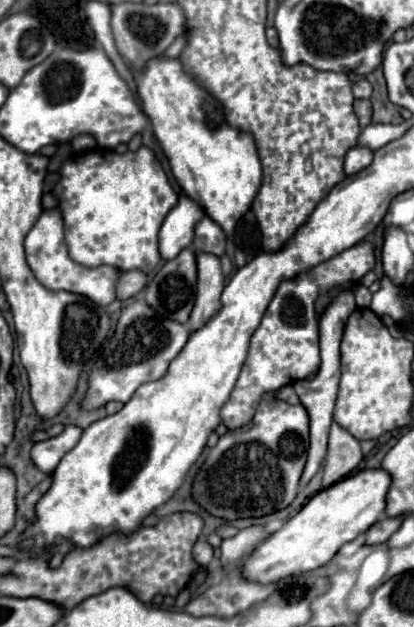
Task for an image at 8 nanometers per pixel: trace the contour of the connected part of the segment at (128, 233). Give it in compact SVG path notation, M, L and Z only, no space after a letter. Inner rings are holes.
M140 147L136 153L126 151L124 155L116 151L86 151L74 155L60 169L60 181L54 187L54 193L60 199L60 211L64 217L64 235L70 257L86 267L112 265L120 271L142 269L152 273L160 261L158 249L158 233L168 215L168 211L178 203L178 193L170 187L168 177L158 163L156 155L148 147Z

